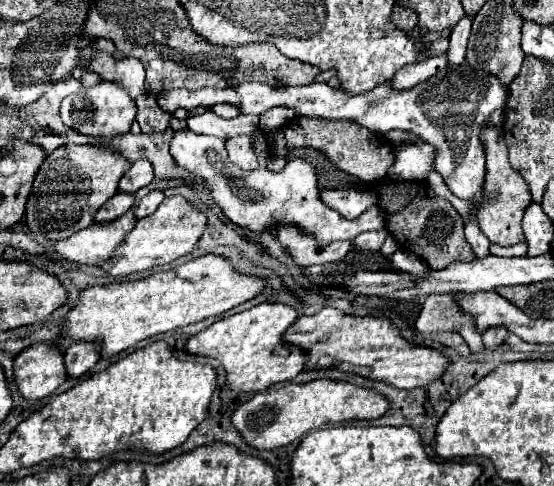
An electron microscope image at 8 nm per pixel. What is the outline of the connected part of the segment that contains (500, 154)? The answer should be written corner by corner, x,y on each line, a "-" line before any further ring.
490,126
488,132
480,132
480,140
484,140
486,148
486,194
480,204
478,224
490,242
496,242
500,246
514,246
518,242
524,242
524,232
520,232
520,216
524,216
524,206
528,206
528,200
532,198
528,186
524,184
524,178
516,170
512,170
508,162
508,150
504,138
500,138
500,130

